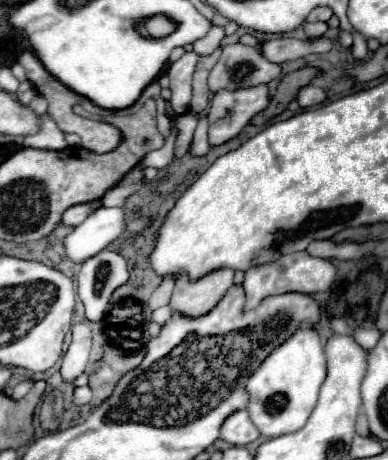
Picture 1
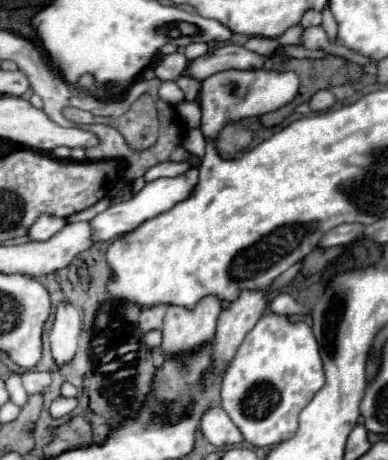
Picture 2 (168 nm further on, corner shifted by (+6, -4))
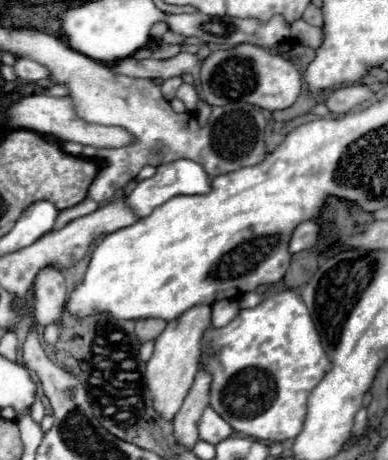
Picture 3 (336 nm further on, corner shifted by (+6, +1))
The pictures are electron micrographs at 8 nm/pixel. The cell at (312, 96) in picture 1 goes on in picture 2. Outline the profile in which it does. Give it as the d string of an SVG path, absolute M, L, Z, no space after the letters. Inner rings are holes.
M317 91L313 97L311 97L311 101L309 101L309 105L311 105L311 111L327 111L327 109L331 109L333 105L337 103L337 97L331 93L331 91Z

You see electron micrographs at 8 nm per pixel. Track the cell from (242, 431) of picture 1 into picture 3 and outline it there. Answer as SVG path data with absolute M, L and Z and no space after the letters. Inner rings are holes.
M207 406L199 420L199 438L211 444L219 444L231 434L233 434L233 428L229 428L229 422L217 416L217 412L213 412L213 408Z

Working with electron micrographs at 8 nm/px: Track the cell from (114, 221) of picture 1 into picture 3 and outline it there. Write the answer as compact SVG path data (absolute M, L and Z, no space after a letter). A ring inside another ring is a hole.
M175 160L157 168L153 178L147 178L137 184L137 188L125 196L125 204L139 216L145 218L153 212L153 208L165 204L173 196L193 196L193 194L207 194L209 192L209 176L207 172L193 160Z

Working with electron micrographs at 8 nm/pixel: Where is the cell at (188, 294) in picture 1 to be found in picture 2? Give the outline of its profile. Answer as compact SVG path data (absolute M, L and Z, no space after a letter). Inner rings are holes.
M205 297L197 303L197 309L167 307L163 325L161 351L165 357L193 353L213 341L217 317L221 313L221 301L217 297Z

